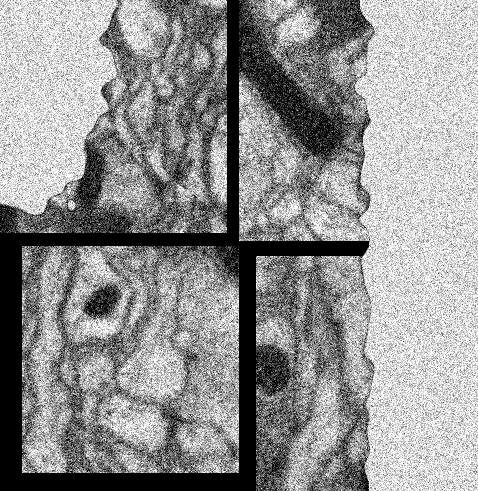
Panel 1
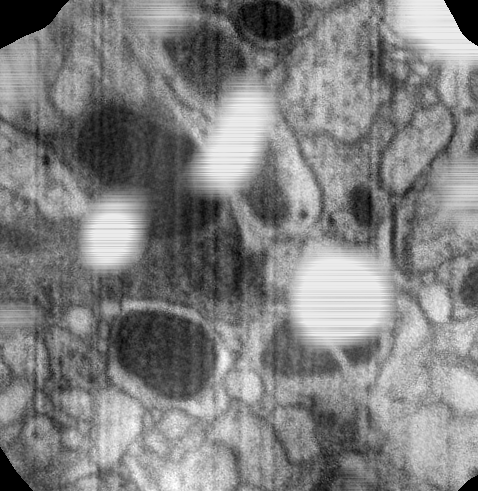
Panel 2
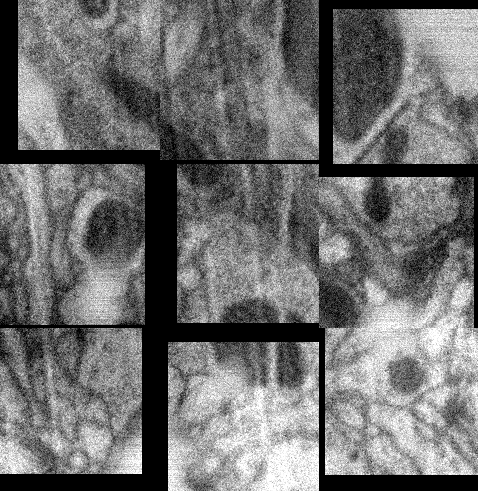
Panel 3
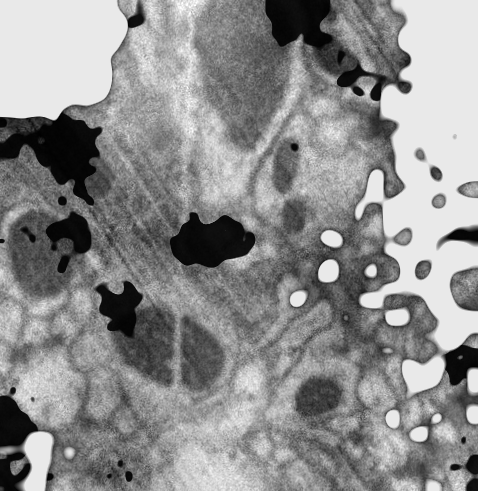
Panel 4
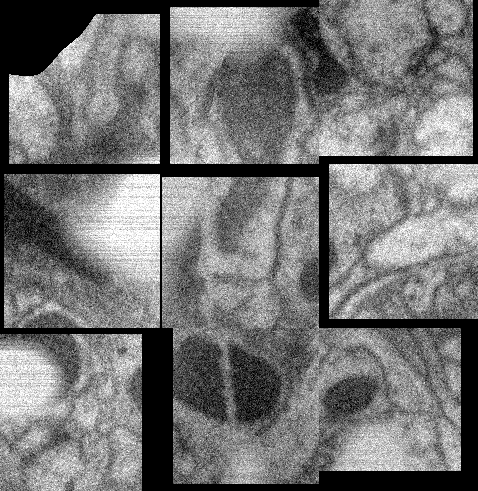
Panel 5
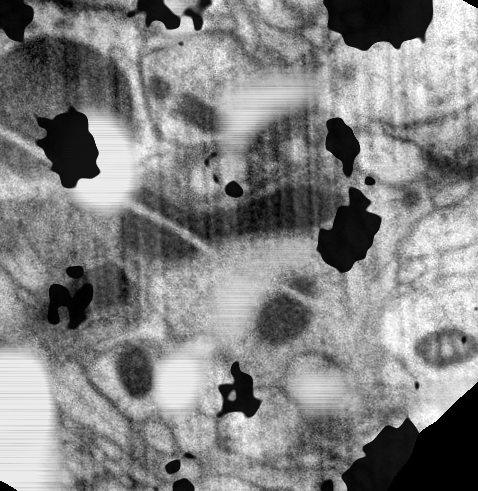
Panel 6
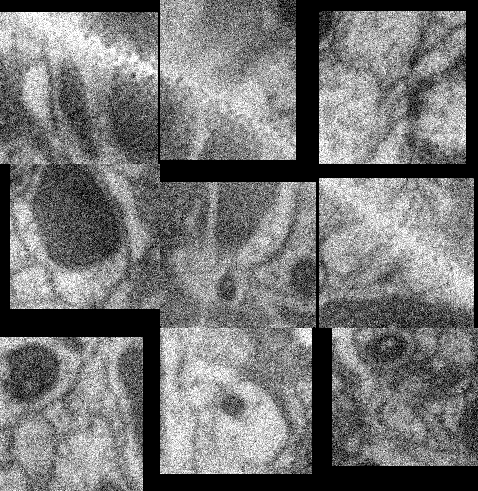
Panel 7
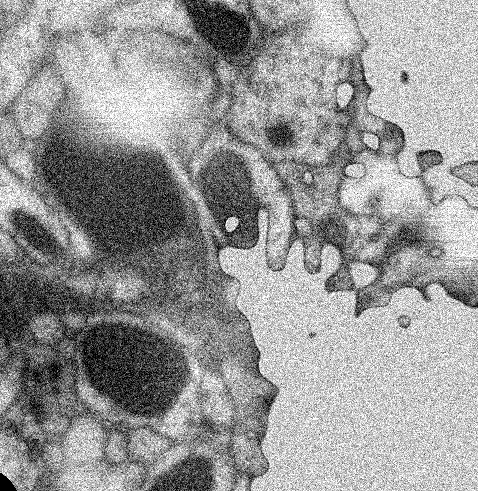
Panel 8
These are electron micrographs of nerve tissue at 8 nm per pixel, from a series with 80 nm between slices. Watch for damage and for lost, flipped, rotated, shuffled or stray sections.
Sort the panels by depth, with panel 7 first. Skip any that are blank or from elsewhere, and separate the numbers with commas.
7, 8, 2, 5, 4, 3, 6, 1

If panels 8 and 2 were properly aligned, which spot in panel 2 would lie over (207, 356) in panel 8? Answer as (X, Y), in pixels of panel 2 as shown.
(239, 343)

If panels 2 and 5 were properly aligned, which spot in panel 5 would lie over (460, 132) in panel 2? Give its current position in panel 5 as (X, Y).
(440, 257)

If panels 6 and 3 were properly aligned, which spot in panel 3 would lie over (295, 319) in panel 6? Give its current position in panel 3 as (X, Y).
(251, 364)

